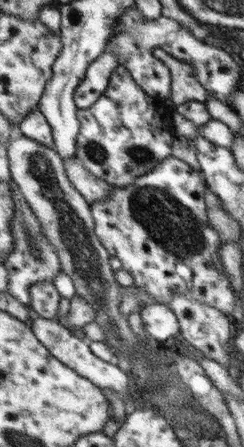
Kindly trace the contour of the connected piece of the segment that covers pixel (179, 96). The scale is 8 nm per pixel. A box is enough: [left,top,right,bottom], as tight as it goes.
[155,51,210,107]

